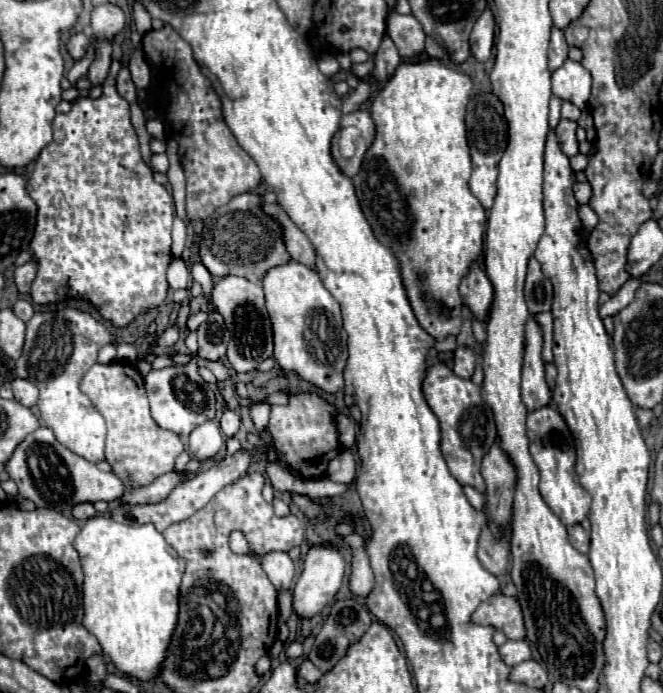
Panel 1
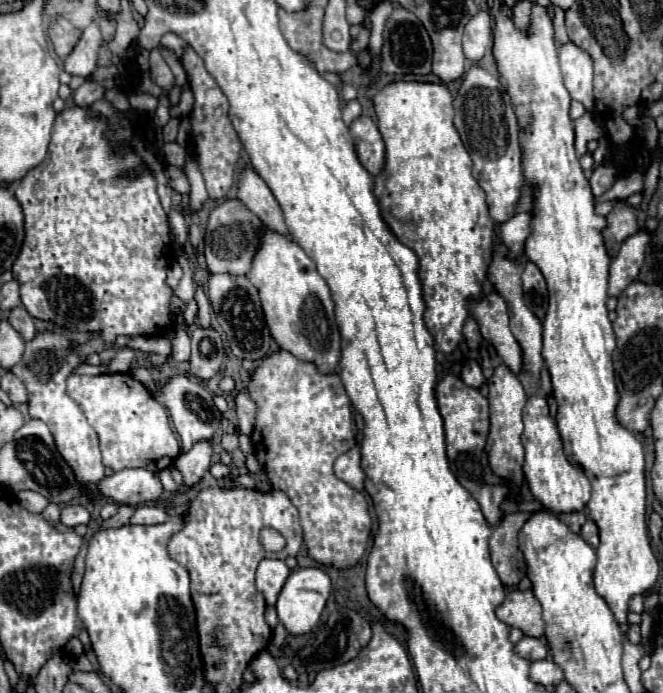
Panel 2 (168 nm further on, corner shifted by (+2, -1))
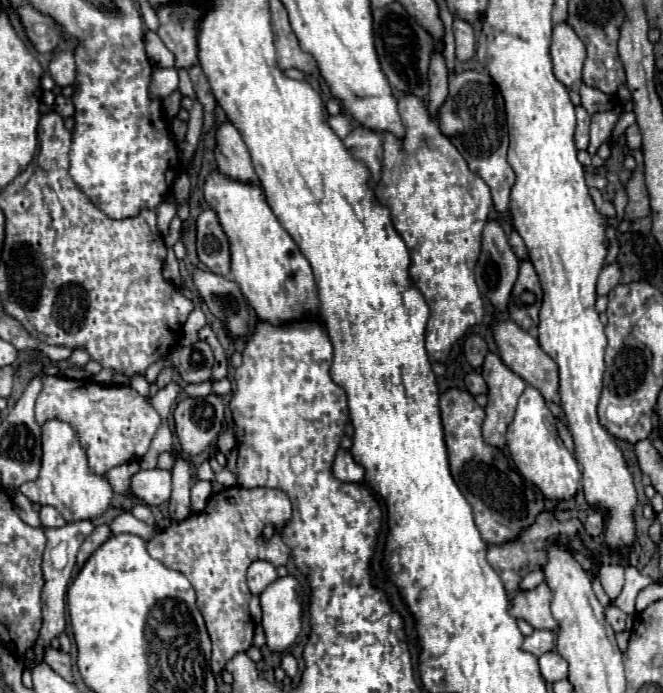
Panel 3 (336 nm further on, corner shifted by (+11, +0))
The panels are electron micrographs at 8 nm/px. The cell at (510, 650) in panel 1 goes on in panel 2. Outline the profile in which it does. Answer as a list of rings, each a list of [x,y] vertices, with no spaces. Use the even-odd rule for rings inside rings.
[[[523,637],[515,645],[515,651],[517,651],[517,655],[521,655],[523,659],[529,659],[529,661],[545,659],[549,655],[549,649],[547,649],[545,641],[543,639],[537,639],[537,637]]]

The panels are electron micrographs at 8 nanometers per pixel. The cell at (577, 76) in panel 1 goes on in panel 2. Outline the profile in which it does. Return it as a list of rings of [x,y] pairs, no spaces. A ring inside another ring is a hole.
[[[571,41],[559,47],[559,63],[563,71],[563,83],[571,95],[585,105],[587,111],[593,109],[593,61],[579,45]]]

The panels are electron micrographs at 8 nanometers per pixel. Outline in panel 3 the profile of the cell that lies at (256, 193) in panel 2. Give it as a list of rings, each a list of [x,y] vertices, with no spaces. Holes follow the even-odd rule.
[[[226,122],[218,128],[216,132],[216,162],[218,162],[218,170],[220,174],[242,182],[242,184],[260,184],[252,162],[250,162],[250,154],[246,150],[246,144],[242,142],[238,130]]]

